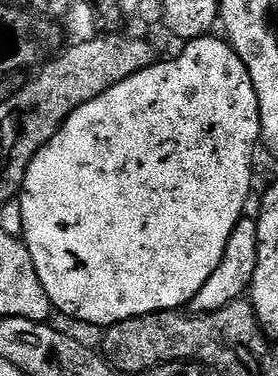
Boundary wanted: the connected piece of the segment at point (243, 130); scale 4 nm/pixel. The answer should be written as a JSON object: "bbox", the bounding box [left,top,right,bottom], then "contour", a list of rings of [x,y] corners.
{"bbox":[19,37,261,328],"contour":[[[213,37],[186,41],[185,51],[178,58],[170,62],[158,60],[143,72],[135,72],[135,76],[115,84],[115,88],[103,92],[103,96],[75,108],[59,132],[55,132],[35,160],[31,160],[19,195],[25,229],[23,241],[31,252],[39,284],[43,284],[49,303],[58,315],[66,314],[77,322],[90,322],[93,326],[108,328],[116,322],[151,312],[181,310],[188,307],[199,288],[207,284],[207,276],[219,268],[219,260],[223,260],[223,248],[227,248],[227,240],[231,240],[235,224],[246,213],[245,205],[253,190],[253,149],[261,142],[261,121],[257,93],[243,60],[239,60],[224,37]]]}

